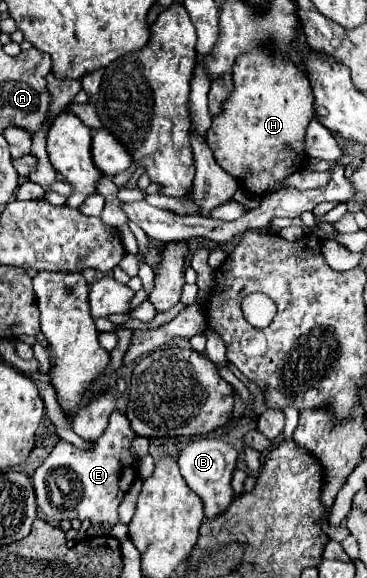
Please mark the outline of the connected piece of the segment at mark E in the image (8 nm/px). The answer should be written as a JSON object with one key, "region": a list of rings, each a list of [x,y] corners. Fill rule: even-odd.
{"region":[[[113,411],[109,417],[109,427],[93,443],[91,451],[81,451],[67,441],[59,441],[49,453],[45,463],[33,473],[33,489],[37,495],[39,511],[45,521],[85,521],[97,523],[117,523],[117,507],[131,487],[137,473],[137,459],[131,455],[129,447],[135,433],[127,417],[119,411]]]}

